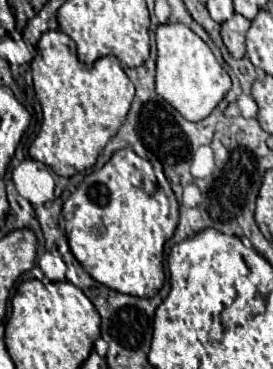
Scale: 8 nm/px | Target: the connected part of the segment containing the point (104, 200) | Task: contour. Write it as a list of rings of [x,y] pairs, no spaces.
[[[119,149],[109,163],[89,173],[77,191],[63,203],[60,217],[65,217],[65,231],[75,259],[101,285],[125,295],[153,297],[163,285],[163,247],[173,237],[179,223],[179,203],[163,173],[162,165],[154,168],[133,149]]]

